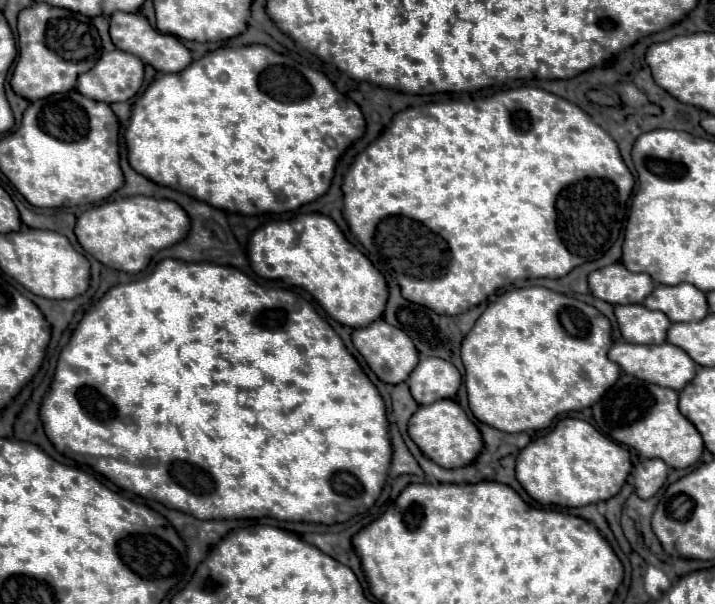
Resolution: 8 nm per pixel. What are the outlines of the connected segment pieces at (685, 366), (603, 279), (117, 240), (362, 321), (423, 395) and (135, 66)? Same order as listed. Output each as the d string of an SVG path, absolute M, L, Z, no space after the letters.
M617 342L609 350L609 358L613 362L617 362L627 374L631 374L639 380L657 384L657 386L673 388L677 392L683 390L683 386L687 382L691 382L691 378L695 376L695 368L697 368L685 350L681 350L679 346L673 346L669 342L663 342L661 346L639 346L639 344L629 344L629 342Z
M621 262L589 274L589 288L595 298L609 304L643 304L653 290L649 274L633 274Z
M129 196L105 202L83 212L77 218L75 234L81 248L101 264L129 274L137 274L145 268L145 264L149 264L155 252L181 242L189 234L189 226L191 220L177 202L165 198Z
M299 214L291 220L271 222L263 228L255 230L249 240L249 260L251 260L255 274L259 274L261 278L283 280L289 286L299 286L299 288L307 290L323 306L323 310L339 324L345 324L351 328L363 328L383 316L387 296L389 296L387 282L385 282L383 274L371 264L371 260L361 250L357 250L343 236L339 226L329 216Z
M425 358L415 366L407 384L413 398L423 406L443 398L455 398L461 386L461 374L443 358Z
M113 50L105 52L87 74L79 76L77 90L87 98L107 104L125 102L139 92L143 78L145 64L141 58L123 50Z

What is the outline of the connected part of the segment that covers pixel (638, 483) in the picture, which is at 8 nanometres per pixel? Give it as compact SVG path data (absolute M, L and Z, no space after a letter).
M643 460L633 470L635 492L639 498L651 498L667 480L667 466L663 460Z

